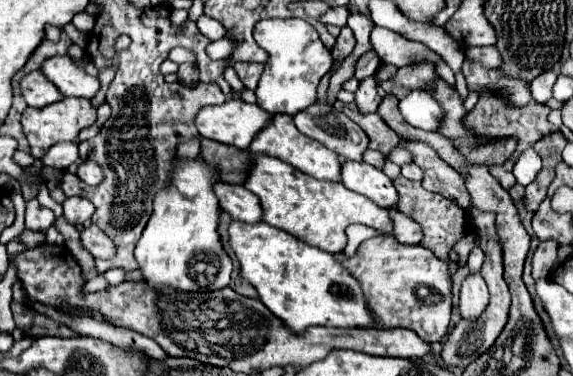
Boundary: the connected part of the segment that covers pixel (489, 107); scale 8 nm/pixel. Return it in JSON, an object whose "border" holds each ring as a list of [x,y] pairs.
{"border":[[[482,91],[482,93],[480,93],[480,101],[478,101],[476,107],[466,115],[466,125],[468,125],[478,137],[488,137],[488,139],[494,139],[494,137],[516,137],[516,139],[518,139],[518,147],[516,147],[514,155],[512,155],[504,165],[492,167],[492,171],[490,171],[492,177],[496,177],[504,189],[510,189],[510,187],[516,183],[516,179],[514,179],[514,175],[512,175],[512,167],[514,167],[518,155],[520,155],[522,151],[526,151],[528,147],[532,147],[538,139],[542,139],[542,137],[546,137],[548,133],[556,131],[556,127],[554,127],[552,123],[548,123],[548,119],[546,119],[548,113],[550,113],[550,107],[540,105],[536,99],[528,101],[528,105],[524,105],[524,107],[514,107],[514,105],[510,105],[510,101],[508,101],[504,95],[494,93],[494,91]]]}

